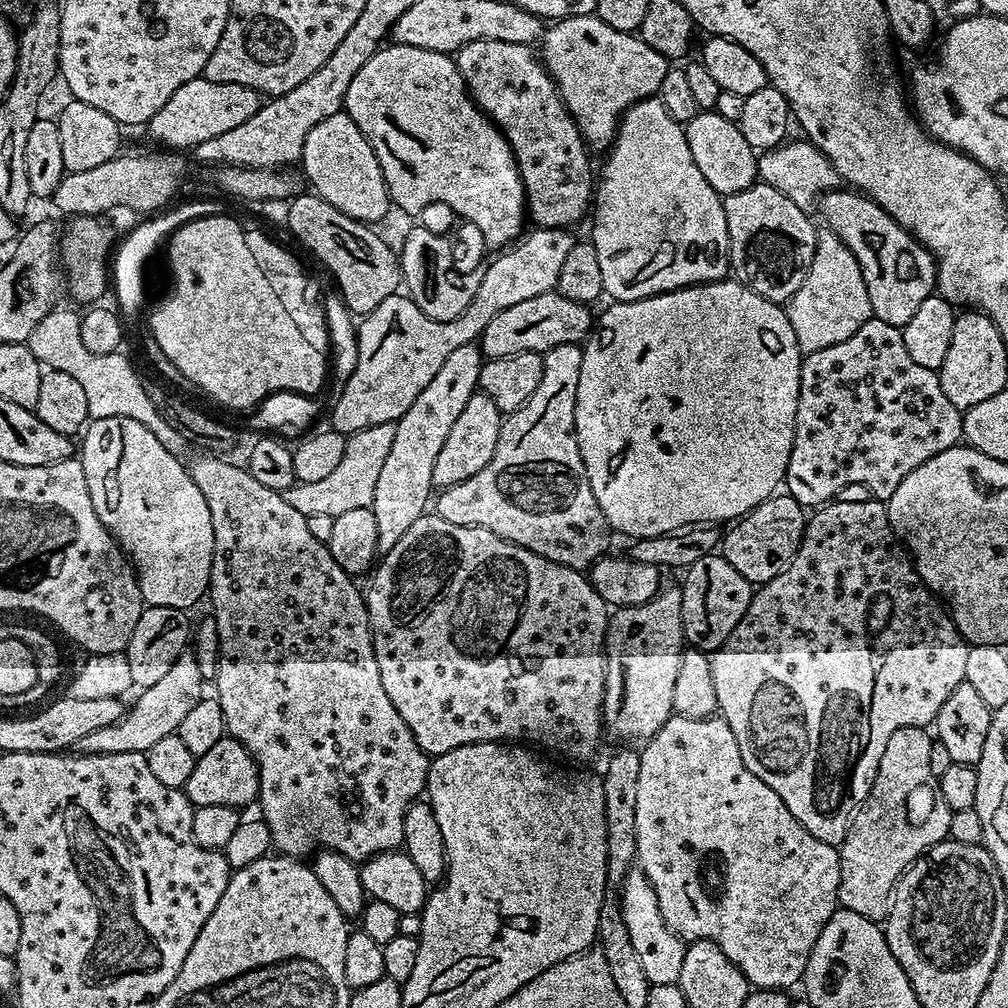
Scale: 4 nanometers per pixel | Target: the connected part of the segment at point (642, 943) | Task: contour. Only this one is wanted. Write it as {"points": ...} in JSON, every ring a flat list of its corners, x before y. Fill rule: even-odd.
{"points":[[632,870,625,878,620,904,624,912,626,928,630,932,630,939,638,952,642,969,646,972,646,978,650,984,677,983,682,974,682,958,686,944,679,936,673,934,670,926,666,926,658,910,658,898,643,872]]}

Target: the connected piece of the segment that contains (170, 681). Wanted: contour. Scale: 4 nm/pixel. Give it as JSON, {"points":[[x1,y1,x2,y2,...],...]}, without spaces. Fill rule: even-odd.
{"points":[[185,650,177,658,174,666,154,686,143,689,133,704,125,711,124,717,114,726,96,730,79,739,74,745,79,755,96,755,98,753,147,753,159,739,173,735,182,726,182,718,193,706,205,699,206,682,202,678,202,670,198,670,198,658,194,658,191,650]]}

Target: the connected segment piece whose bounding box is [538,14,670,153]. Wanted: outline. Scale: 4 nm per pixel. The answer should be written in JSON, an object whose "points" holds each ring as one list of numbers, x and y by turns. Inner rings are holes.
{"points":[[595,14,555,21,545,31,538,52,593,153,611,149,625,112,638,101,655,97,670,67,668,57,646,46,639,35,614,30]]}

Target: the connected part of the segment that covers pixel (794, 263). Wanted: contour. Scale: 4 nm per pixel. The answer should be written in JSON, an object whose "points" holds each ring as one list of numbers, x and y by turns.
{"points":[[763,182,754,183,746,190,723,197,723,202,728,227,728,263,731,275,754,290,754,294,762,294,764,300,783,305,794,294,794,290,802,286,810,270,810,262,814,262,818,231,812,225,809,213,790,202,790,198,782,194,782,190]]}

